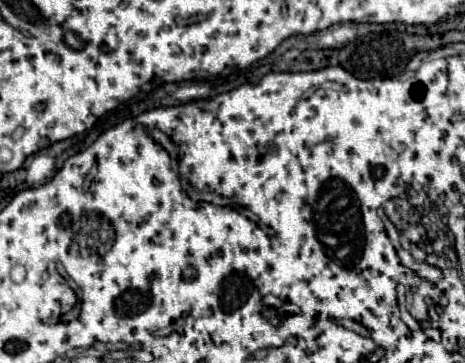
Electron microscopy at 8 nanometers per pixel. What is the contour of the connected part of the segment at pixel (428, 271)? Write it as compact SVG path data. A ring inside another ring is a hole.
M426 262L419 263L419 277L426 279L430 282L437 282L443 278L443 273L438 268L427 264Z

